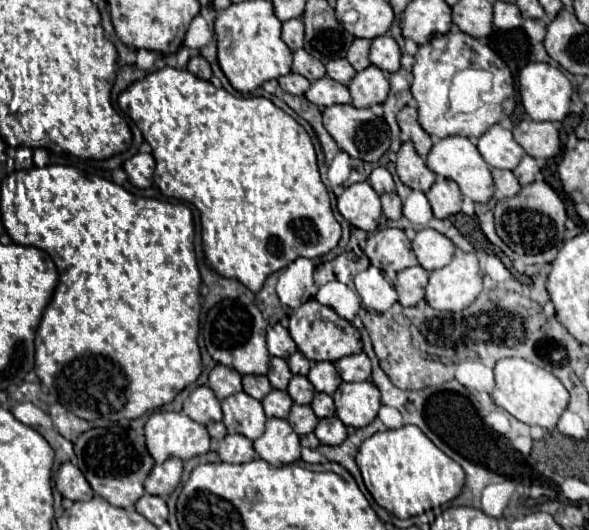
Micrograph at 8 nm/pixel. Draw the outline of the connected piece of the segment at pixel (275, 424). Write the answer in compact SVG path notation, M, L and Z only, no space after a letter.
M269 419L265 433L253 445L257 455L275 467L295 463L301 457L299 437L285 419Z

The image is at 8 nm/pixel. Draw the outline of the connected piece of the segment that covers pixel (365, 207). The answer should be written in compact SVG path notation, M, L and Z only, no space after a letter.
M367 181L349 185L337 199L339 213L357 229L375 231L381 217L379 195Z

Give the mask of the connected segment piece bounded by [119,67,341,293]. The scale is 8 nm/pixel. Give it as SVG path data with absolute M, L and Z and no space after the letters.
M163 67L159 71L149 73L145 79L131 83L121 95L119 95L119 109L129 115L133 119L133 123L139 127L139 131L143 133L143 139L151 145L153 149L153 157L155 157L155 175L153 181L159 187L159 191L165 197L173 197L173 199L181 199L187 203L193 203L199 213L201 213L201 237L203 237L203 251L205 257L209 261L209 265L223 277L229 279L237 279L241 281L247 289L251 289L253 293L257 293L265 279L279 271L285 269L291 261L295 261L297 257L307 257L307 259L317 259L323 257L325 253L329 253L333 247L337 247L339 239L341 239L341 227L335 221L333 213L331 213L331 205L329 205L329 195L327 189L319 177L319 169L317 169L317 159L315 159L315 149L313 143L307 135L307 131L291 117L287 115L283 109L279 109L277 105L273 105L269 99L265 97L233 97L229 95L225 89L217 89L213 87L209 81L201 81L195 75L191 75L187 69L175 69L175 67Z

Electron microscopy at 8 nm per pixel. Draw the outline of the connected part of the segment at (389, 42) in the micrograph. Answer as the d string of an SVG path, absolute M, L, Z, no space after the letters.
M381 35L381 37L375 37L371 41L369 61L375 67L379 67L381 71L385 71L385 73L397 71L401 67L399 59L401 59L401 49L391 35Z

